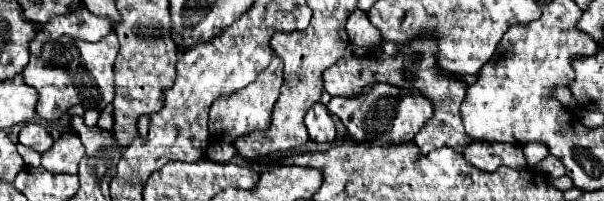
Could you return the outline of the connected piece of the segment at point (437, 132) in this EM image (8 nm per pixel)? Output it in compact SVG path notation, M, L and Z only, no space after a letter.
M421 35L415 37L407 43L381 43L379 47L357 47L353 43L347 45L345 55L329 69L325 69L323 81L325 81L325 91L335 97L357 97L367 85L375 83L387 83L387 85L397 85L399 89L415 89L421 95L425 95L433 103L433 117L429 123L429 129L433 131L419 131L415 135L415 145L419 147L421 155L427 155L433 149L439 147L451 147L457 153L463 153L467 145L473 143L473 139L465 133L463 121L459 107L467 95L467 83L453 77L451 73L445 73L437 65L437 41L431 35Z

